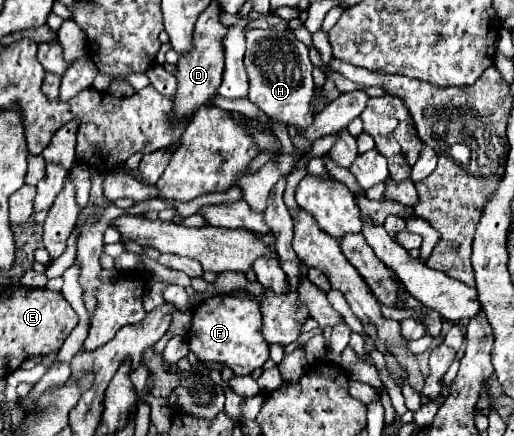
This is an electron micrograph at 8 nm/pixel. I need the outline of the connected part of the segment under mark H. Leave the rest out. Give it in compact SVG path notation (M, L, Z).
M252 29L246 31L246 71L250 79L248 99L264 111L268 117L276 117L280 121L294 123L298 131L310 125L310 101L314 97L312 83L312 61L308 59L308 47L300 43L290 31L276 29Z

